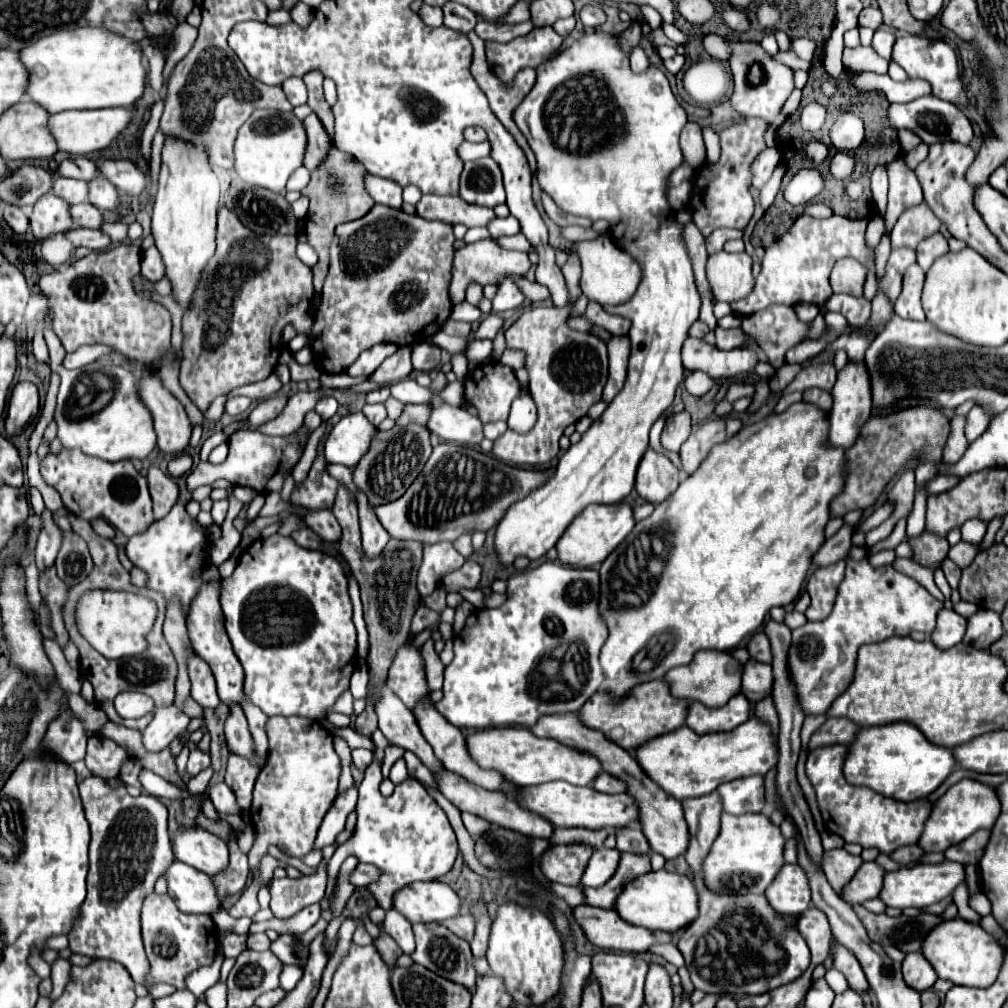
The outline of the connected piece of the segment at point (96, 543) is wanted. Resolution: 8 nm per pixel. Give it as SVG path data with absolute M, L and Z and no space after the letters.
M69 514L69 522L73 526L73 532L79 534L87 542L95 568L85 582L69 588L67 602L75 602L79 598L79 594L83 594L89 588L115 588L115 590L135 592L135 586L129 580L129 572L117 560L117 546L109 538L97 536L93 532L91 524L83 518Z

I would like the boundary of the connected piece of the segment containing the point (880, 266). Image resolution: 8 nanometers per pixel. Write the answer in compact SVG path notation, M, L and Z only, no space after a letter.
M883 235L880 243L875 250L876 261L876 274L878 277L882 277L885 274L885 267L887 260L891 253L890 237Z

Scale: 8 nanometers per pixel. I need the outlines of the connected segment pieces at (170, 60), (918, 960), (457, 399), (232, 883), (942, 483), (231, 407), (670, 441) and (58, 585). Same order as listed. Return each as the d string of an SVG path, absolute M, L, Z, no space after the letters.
M183 22L181 26L175 28L175 32L173 32L175 50L165 58L165 68L163 68L163 78L165 78L165 80L167 80L169 74L173 72L175 64L177 64L177 62L179 62L179 60L181 60L181 58L191 50L195 38L197 38L197 28L189 26L187 22Z
M907 954L903 960L903 980L909 988L917 992L925 992L937 980L933 966L923 958L923 954Z
M457 381L449 382L447 387L440 392L440 396L454 406L461 406L463 404L463 391L461 383Z
M235 832L231 834L231 840L229 840L229 866L223 874L215 876L215 886L219 890L219 898L223 900L227 894L239 894L243 888L245 888L245 882L247 882L247 876L249 876L249 864L247 864L247 856L239 850L237 846L237 840L235 840Z
M937 476L931 482L927 482L927 492L929 492L929 496L931 494L941 494L941 492L951 490L957 482L959 482L959 478L941 478L941 476Z
M235 396L235 398L229 398L229 402L225 404L225 412L231 414L231 416L243 416L249 408L251 400L245 398L245 396Z
M687 410L669 414L667 420L665 420L663 434L661 434L661 444L667 450L679 452L681 444L689 438L689 432L691 432L691 416L689 416Z
M51 566L49 570L39 572L39 590L41 590L41 596L43 596L45 606L51 612L51 630L55 632L55 642L61 648L69 642L69 634L67 634L67 630L63 626L63 618L61 618L61 606L65 602L67 588L69 586L65 586L65 582L61 582L57 578L55 566Z

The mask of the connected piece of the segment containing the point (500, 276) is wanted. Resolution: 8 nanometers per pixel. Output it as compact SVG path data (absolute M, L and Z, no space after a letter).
M491 238L491 240L481 240L475 244L465 244L461 250L455 252L455 260L453 260L453 270L451 270L451 282L449 282L449 298L453 304L461 304L465 300L465 290L469 284L501 284L507 276L517 274L517 276L525 276L529 270L529 258L527 252L509 252L499 248L499 244Z

